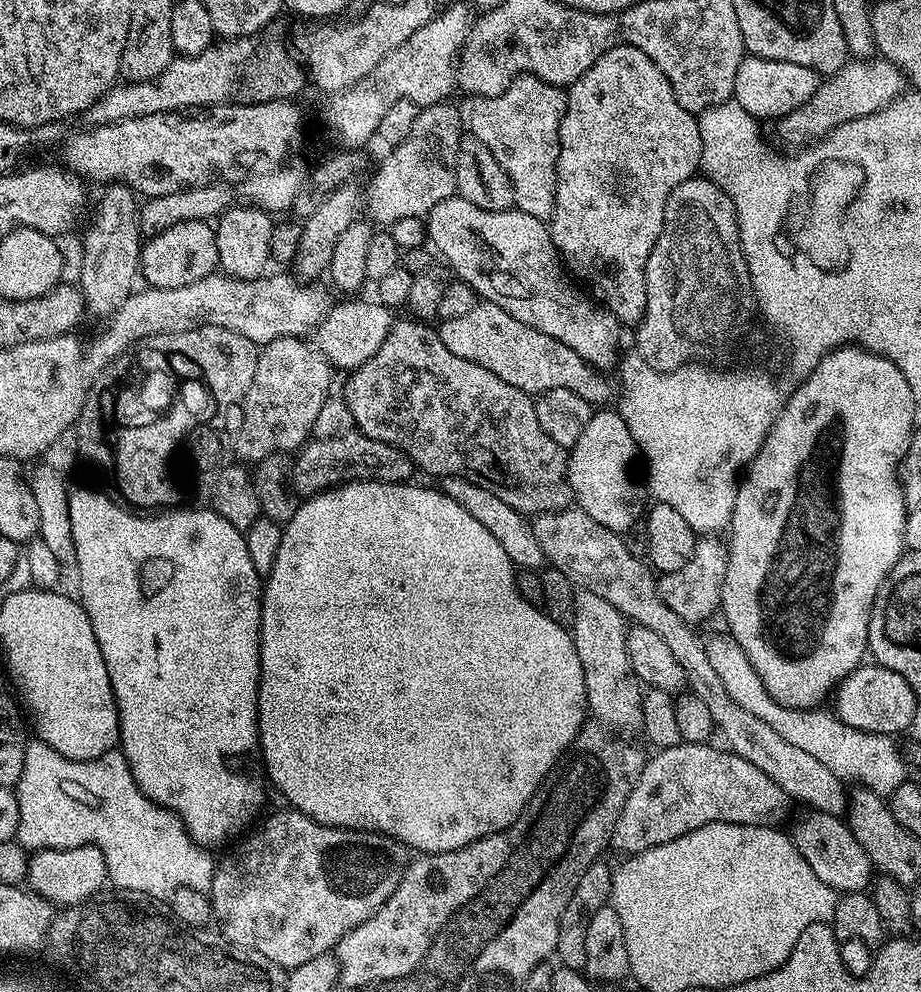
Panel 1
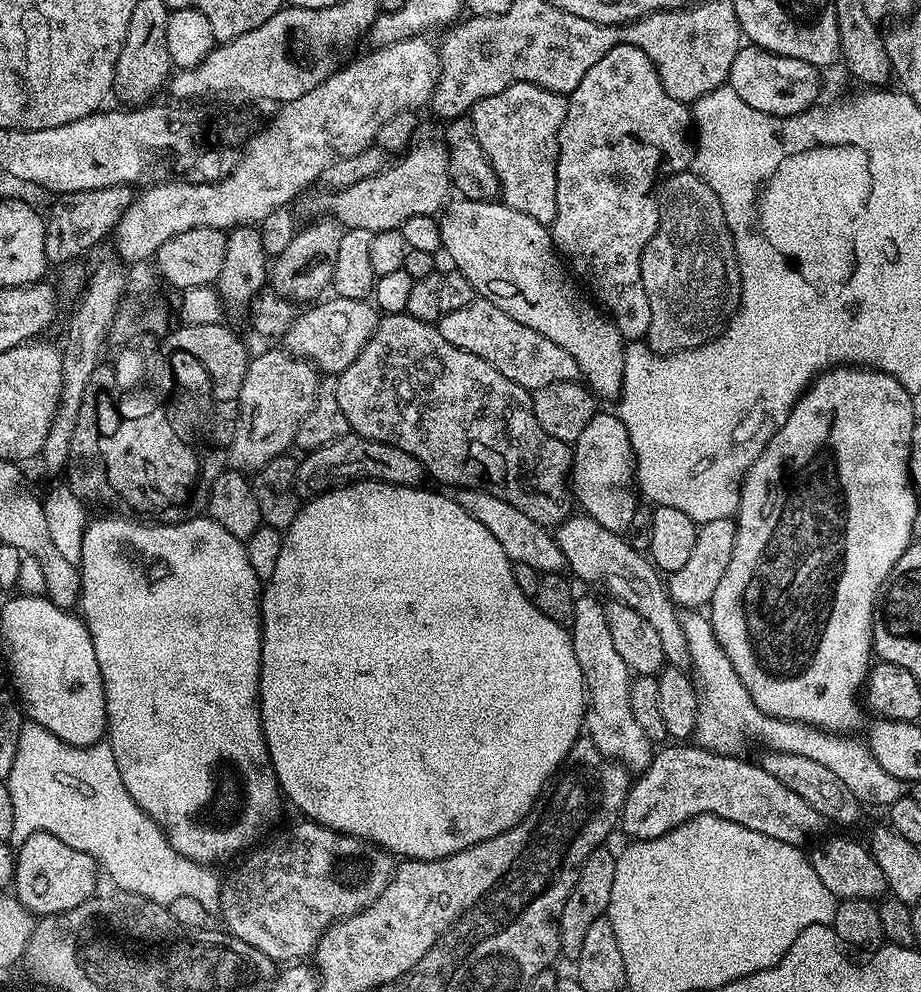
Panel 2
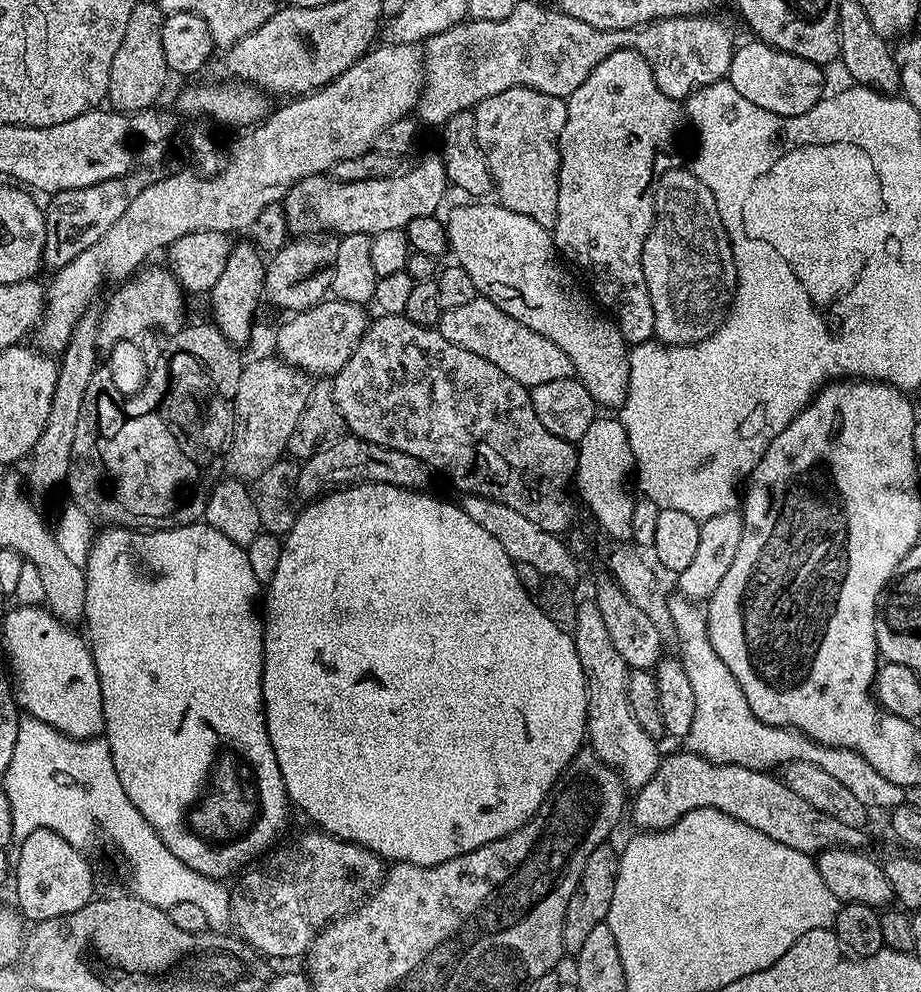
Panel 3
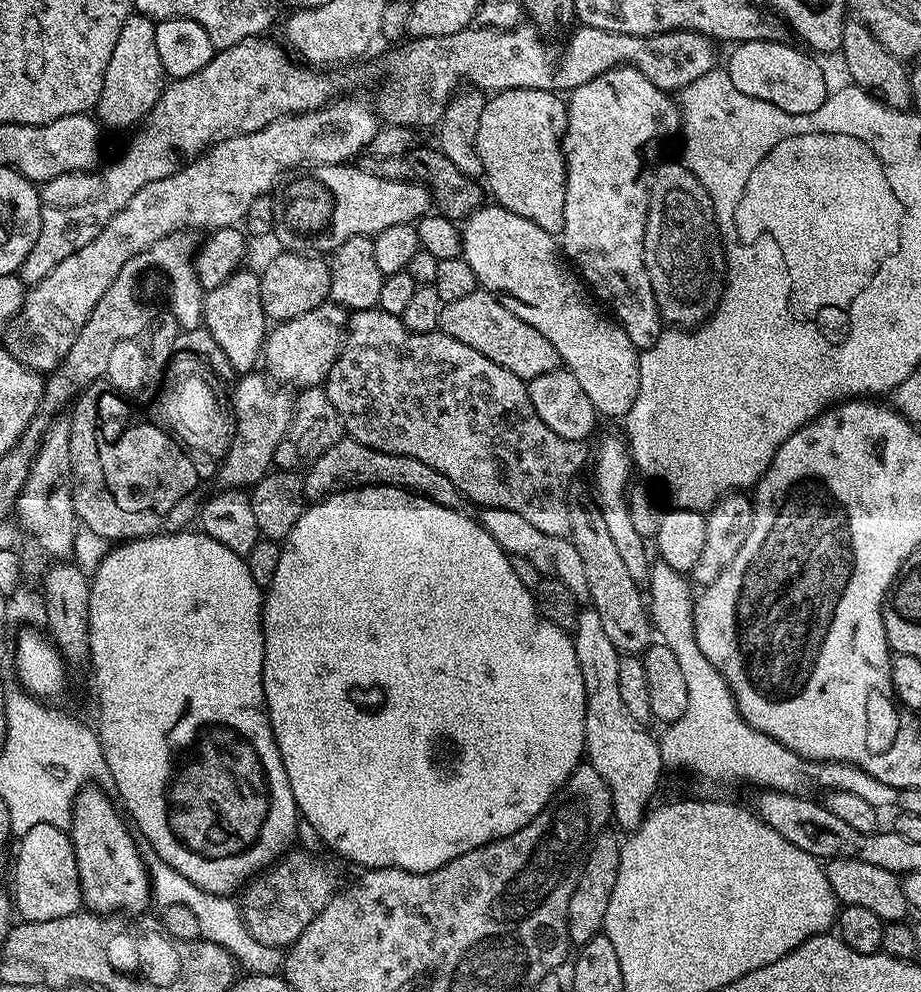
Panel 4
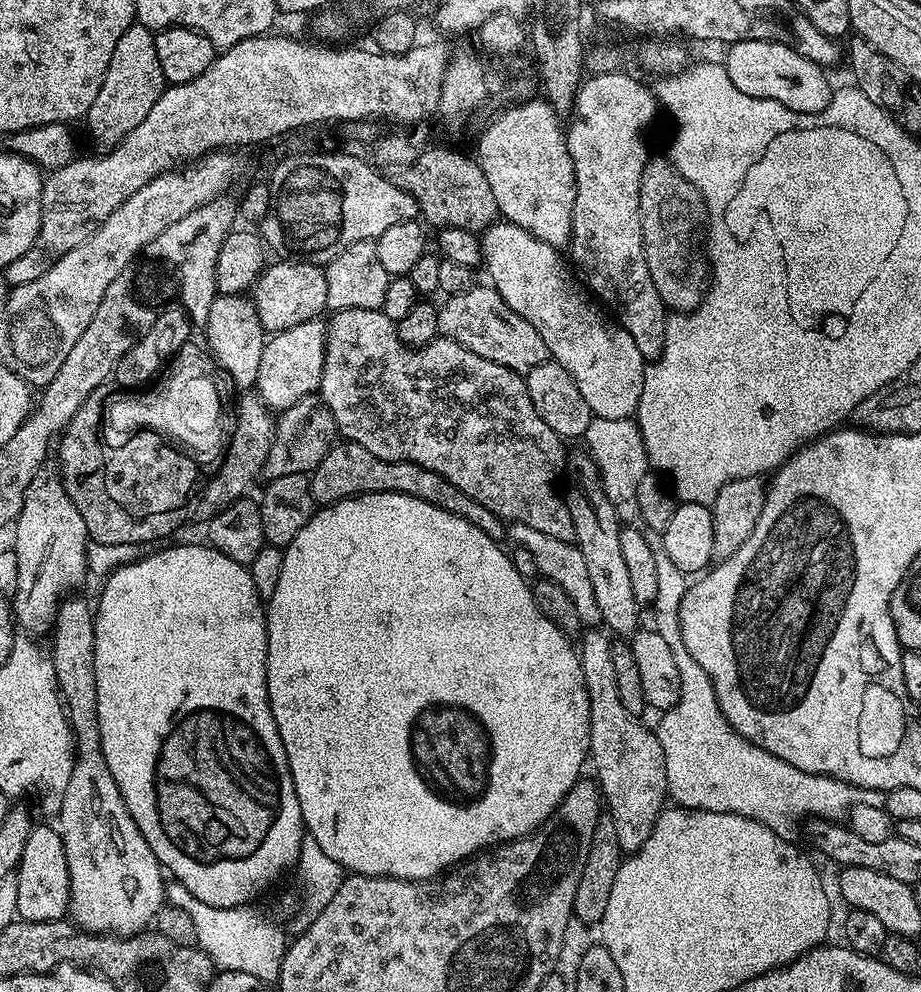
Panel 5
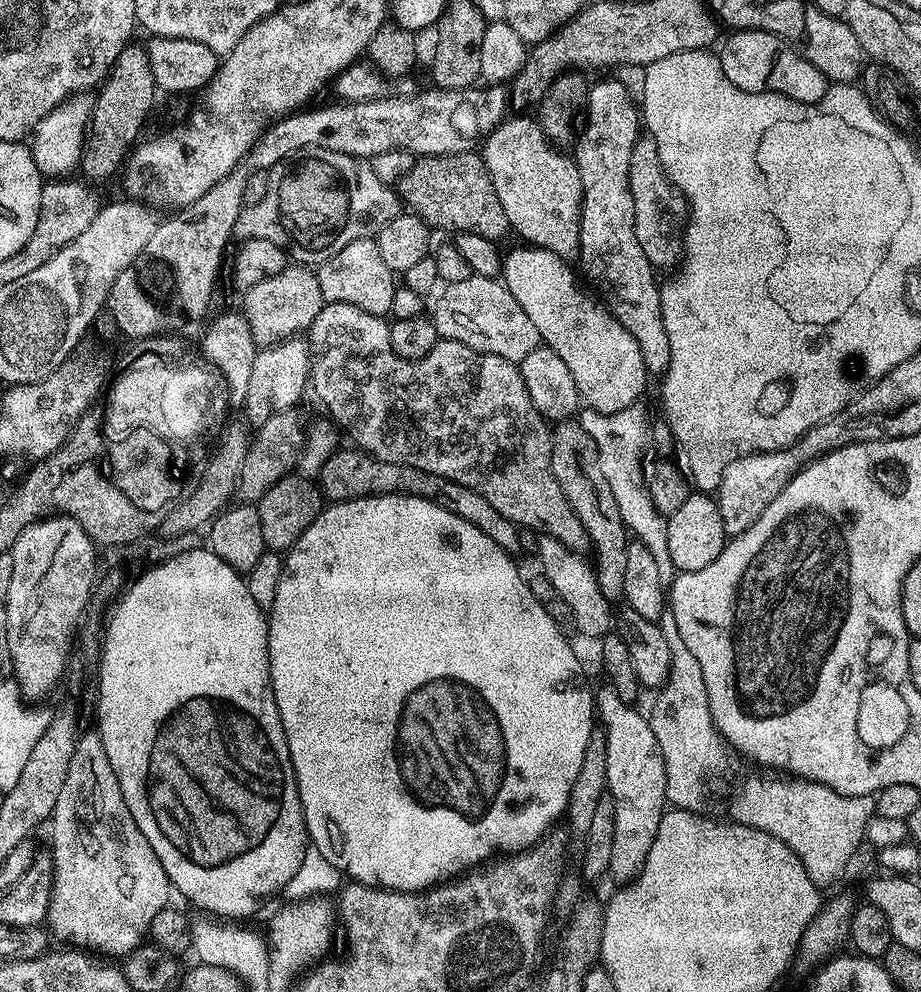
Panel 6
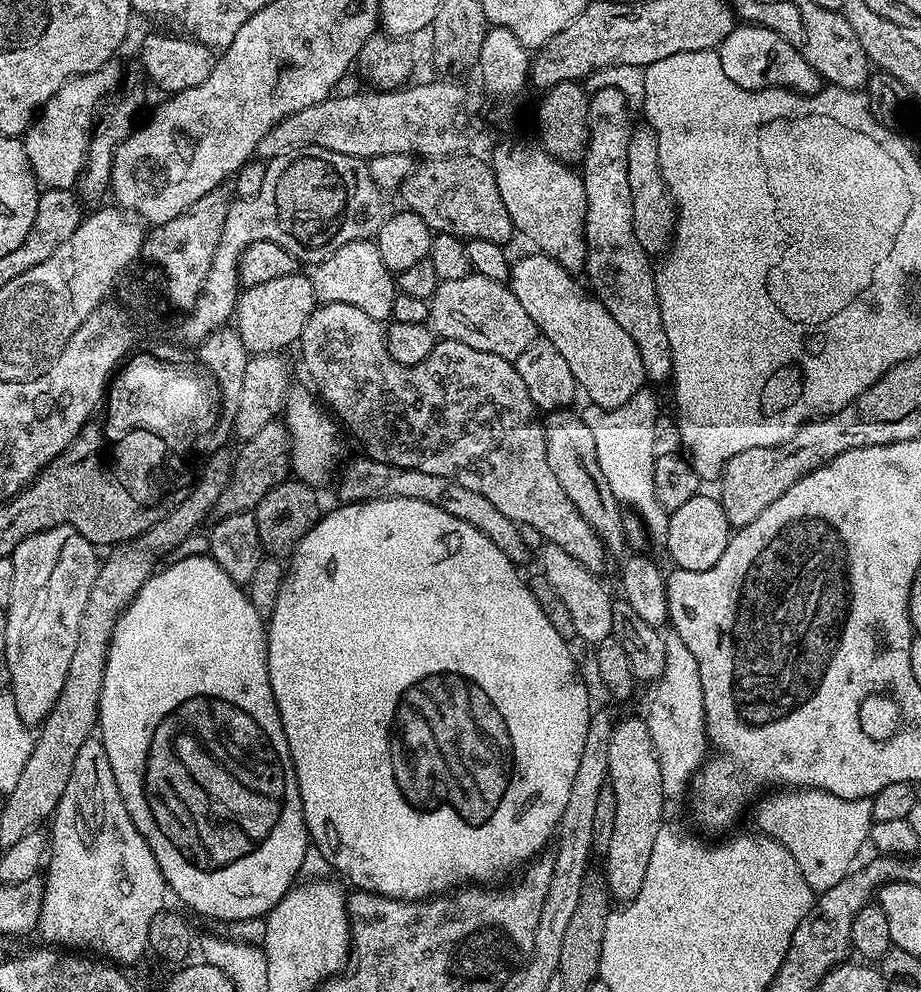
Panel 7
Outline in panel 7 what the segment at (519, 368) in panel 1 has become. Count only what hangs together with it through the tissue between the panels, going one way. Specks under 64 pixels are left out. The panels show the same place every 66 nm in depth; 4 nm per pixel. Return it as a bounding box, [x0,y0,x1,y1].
[430,274,538,362]

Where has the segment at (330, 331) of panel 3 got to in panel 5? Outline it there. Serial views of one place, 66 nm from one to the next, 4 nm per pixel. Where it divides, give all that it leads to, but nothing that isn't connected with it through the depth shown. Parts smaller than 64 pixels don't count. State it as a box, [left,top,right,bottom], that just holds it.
[254,318,327,410]

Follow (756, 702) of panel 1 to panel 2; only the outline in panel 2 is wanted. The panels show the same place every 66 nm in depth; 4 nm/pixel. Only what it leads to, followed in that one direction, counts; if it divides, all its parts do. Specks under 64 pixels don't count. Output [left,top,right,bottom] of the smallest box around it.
[681,610,905,806]

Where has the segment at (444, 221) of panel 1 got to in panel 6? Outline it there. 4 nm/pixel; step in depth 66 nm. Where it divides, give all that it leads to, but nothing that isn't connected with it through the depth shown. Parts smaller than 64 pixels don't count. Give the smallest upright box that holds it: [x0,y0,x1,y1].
[502,247,650,416]

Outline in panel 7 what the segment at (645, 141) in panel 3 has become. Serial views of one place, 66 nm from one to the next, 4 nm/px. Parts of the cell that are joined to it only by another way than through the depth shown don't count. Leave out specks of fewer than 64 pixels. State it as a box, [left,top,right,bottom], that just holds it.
[582,89,672,381]

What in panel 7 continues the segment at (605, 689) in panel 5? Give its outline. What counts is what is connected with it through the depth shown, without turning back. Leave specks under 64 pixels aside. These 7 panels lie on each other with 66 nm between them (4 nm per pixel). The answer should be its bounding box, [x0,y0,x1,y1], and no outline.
[604,719,665,901]

